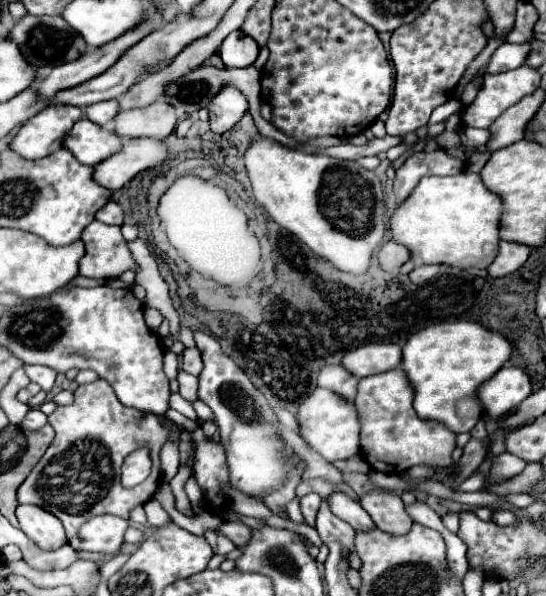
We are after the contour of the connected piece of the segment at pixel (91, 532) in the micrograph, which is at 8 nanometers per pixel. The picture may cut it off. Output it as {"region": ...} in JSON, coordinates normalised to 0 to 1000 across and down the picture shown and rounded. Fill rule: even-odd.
{"region":[[[172,866],[165,876],[158,876],[147,886],[147,923],[183,926],[212,933],[227,913],[227,893],[234,886],[234,872],[220,866]]]}

